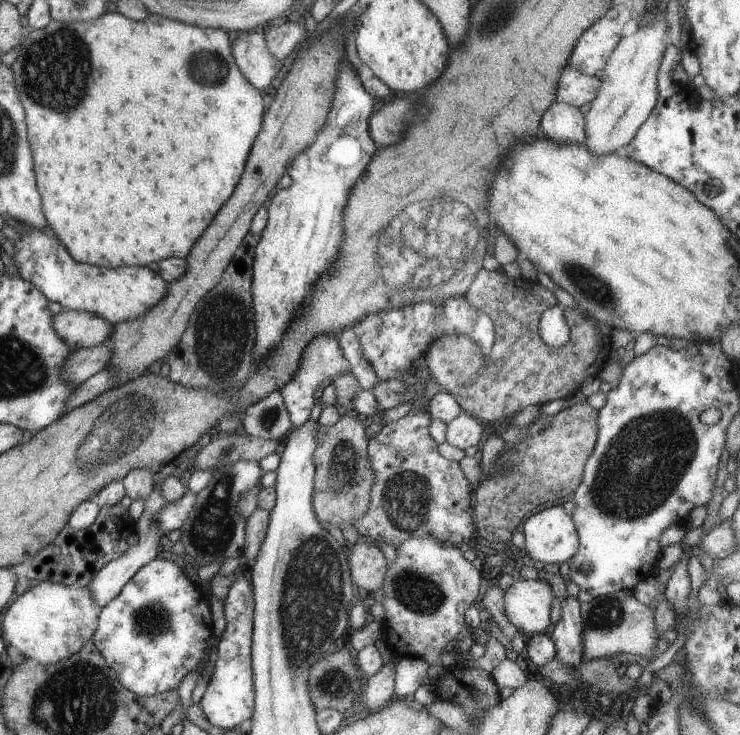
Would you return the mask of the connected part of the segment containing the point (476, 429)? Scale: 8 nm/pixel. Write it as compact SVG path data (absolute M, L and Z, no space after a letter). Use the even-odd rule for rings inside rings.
M462 411L446 424L445 442L462 450L480 446L481 429L482 425L477 419Z

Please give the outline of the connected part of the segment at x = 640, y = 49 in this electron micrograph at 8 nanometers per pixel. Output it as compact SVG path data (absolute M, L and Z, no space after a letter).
M659 7L651 24L639 26L633 33L623 35L599 72L597 95L584 116L586 136L583 145L593 155L622 152L656 104L658 69L663 52L670 44L664 14L665 10Z

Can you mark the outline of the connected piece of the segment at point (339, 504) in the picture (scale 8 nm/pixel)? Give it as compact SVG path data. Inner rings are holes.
M342 412L333 425L319 424L316 430L316 448L312 453L315 466L312 508L317 521L324 529L325 522L338 528L352 525L367 511L373 472L370 468L368 438L364 428L365 424L357 414Z

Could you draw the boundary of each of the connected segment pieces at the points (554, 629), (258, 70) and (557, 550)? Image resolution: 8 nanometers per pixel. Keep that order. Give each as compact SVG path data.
M568 594L567 596L560 603L559 621L550 627L547 635L556 651L554 659L566 665L577 665L582 661L580 651L582 650L581 634L584 621L581 618L581 604Z
M254 29L232 34L230 50L241 75L257 90L274 84L282 73L281 62L275 61L269 52L266 52L261 31Z
M562 506L531 514L518 530L525 537L523 550L527 556L543 565L560 565L577 551L576 531L570 514Z

